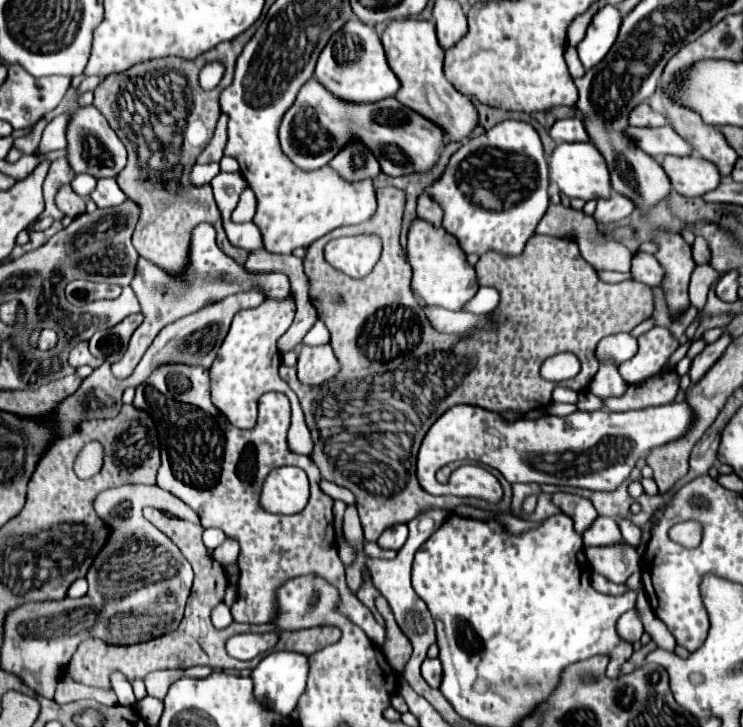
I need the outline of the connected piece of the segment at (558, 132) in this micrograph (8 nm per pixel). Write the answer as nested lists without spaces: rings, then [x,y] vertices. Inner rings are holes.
[[[571,117],[571,119],[559,119],[553,123],[551,131],[549,131],[551,139],[557,141],[557,143],[563,143],[563,141],[571,141],[571,143],[577,143],[577,141],[589,141],[589,135],[583,127],[583,121],[579,117]]]

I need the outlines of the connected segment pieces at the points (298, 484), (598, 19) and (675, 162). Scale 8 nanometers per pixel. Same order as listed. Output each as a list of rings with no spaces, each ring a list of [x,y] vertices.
[[[279,467],[263,483],[261,507],[269,513],[299,513],[309,499],[309,481],[299,467]]]
[[[611,5],[603,7],[595,15],[595,19],[591,21],[591,25],[587,27],[585,39],[577,45],[579,59],[581,59],[581,63],[583,63],[585,69],[591,69],[593,65],[597,65],[609,53],[611,45],[617,39],[619,25],[621,25],[621,15]]]
[[[697,155],[663,157],[661,167],[667,173],[671,187],[685,197],[701,197],[721,181],[717,167]]]

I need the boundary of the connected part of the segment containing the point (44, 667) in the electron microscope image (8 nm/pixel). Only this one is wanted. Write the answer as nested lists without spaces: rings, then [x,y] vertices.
[[[121,485],[115,489],[107,489],[95,497],[95,513],[103,519],[103,523],[107,523],[111,535],[107,537],[103,551],[99,551],[99,555],[95,557],[95,563],[91,563],[91,571],[87,571],[87,595],[79,599],[65,597],[59,601],[25,603],[23,607],[17,607],[15,611],[11,611],[11,615],[7,615],[3,625],[1,667],[3,671],[23,679],[23,683],[27,683],[41,697],[53,699],[55,687],[65,673],[65,665],[85,637],[99,637],[115,645],[131,645],[161,637],[179,627],[191,591],[193,569],[177,551],[177,545],[173,545],[167,535],[163,535],[153,523],[143,517],[141,501],[161,501],[161,489],[157,485]]]

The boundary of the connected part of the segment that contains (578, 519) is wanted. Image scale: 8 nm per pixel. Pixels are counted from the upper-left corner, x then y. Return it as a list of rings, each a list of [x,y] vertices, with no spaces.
[[[555,493],[553,503],[575,521],[575,531],[577,533],[583,533],[593,523],[593,519],[597,517],[597,511],[595,511],[593,503],[585,497],[579,497],[579,495]]]

